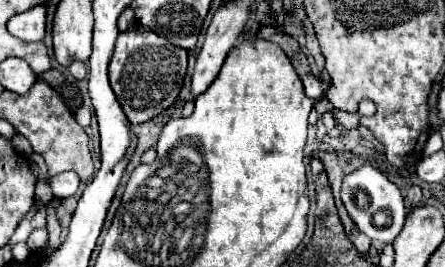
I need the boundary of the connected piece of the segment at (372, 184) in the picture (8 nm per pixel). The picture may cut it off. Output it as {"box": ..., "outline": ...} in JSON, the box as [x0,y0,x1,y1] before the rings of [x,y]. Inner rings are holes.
{"box":[341,165,407,243],"outline":[[[365,165],[343,179],[341,199],[349,217],[357,225],[357,229],[365,233],[367,237],[383,241],[383,243],[391,243],[399,235],[407,217],[403,195],[397,189],[397,185],[393,185],[381,171],[377,171],[371,165]]]}

